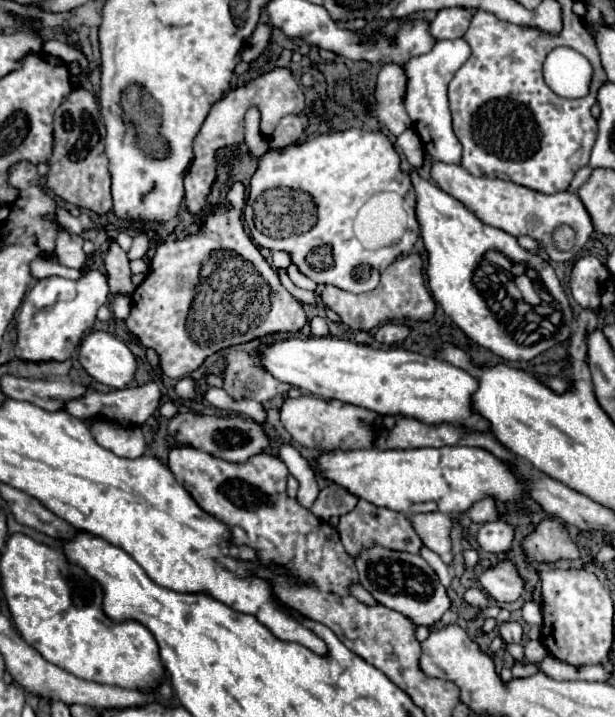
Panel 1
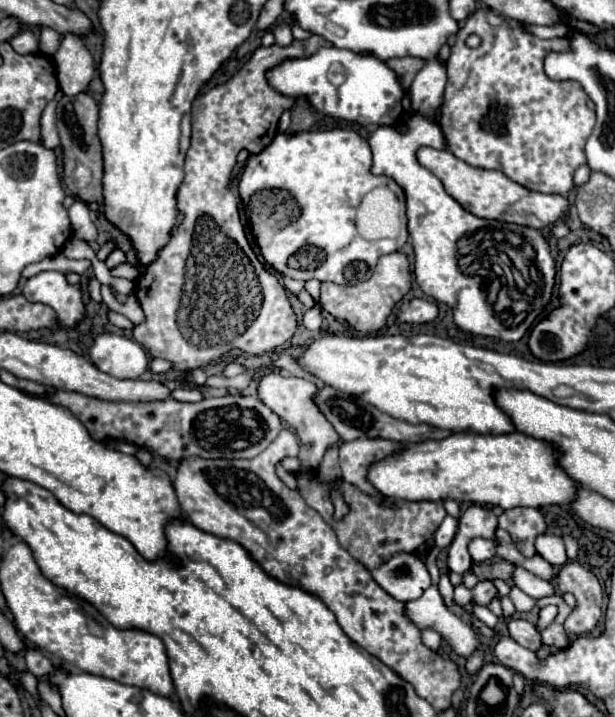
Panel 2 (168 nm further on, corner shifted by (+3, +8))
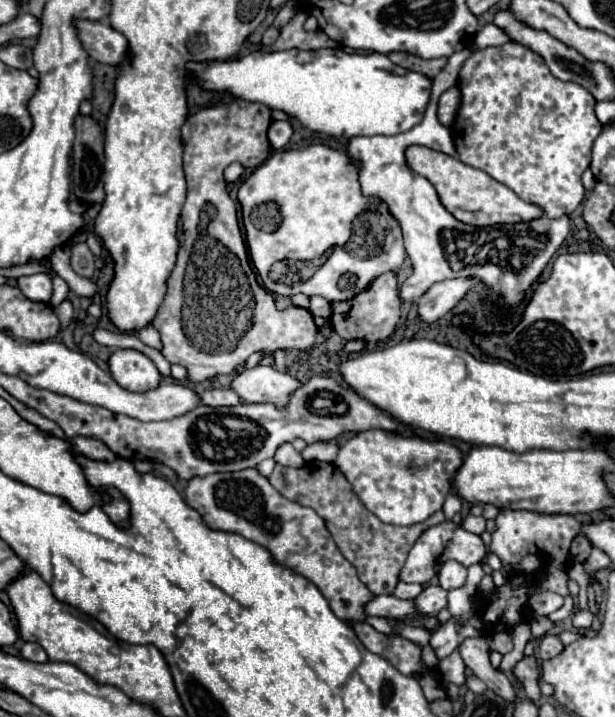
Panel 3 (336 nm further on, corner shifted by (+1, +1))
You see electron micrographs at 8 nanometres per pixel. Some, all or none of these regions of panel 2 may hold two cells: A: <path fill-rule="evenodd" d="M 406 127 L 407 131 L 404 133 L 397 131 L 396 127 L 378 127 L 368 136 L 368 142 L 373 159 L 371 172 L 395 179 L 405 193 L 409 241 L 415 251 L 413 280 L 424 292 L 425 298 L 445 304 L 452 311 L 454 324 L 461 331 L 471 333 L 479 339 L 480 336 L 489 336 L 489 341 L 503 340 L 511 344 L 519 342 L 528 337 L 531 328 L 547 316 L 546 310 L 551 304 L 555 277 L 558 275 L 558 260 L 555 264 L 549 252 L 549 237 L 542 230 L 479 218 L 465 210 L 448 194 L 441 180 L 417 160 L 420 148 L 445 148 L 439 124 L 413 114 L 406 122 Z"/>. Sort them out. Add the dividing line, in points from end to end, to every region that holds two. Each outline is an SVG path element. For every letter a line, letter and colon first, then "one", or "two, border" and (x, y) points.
A: one

